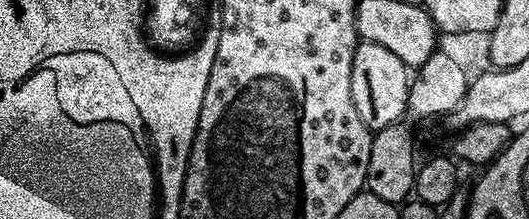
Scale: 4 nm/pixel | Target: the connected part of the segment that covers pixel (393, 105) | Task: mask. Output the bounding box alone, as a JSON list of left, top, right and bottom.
[352,41,411,132]

